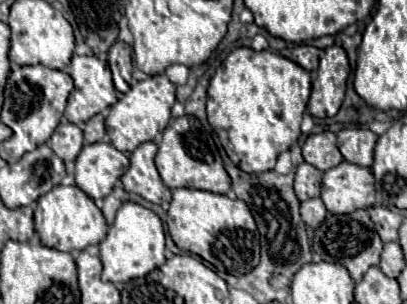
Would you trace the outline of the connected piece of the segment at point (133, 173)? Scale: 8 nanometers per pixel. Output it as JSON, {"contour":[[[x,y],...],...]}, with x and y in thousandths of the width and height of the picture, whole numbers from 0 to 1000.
{"contour":[[[351,470],[322,503],[322,549],[307,563],[297,582],[297,602],[307,628],[337,635],[351,655],[371,668],[396,668],[405,609],[381,556],[376,516],[386,510],[386,477],[381,470]]]}

